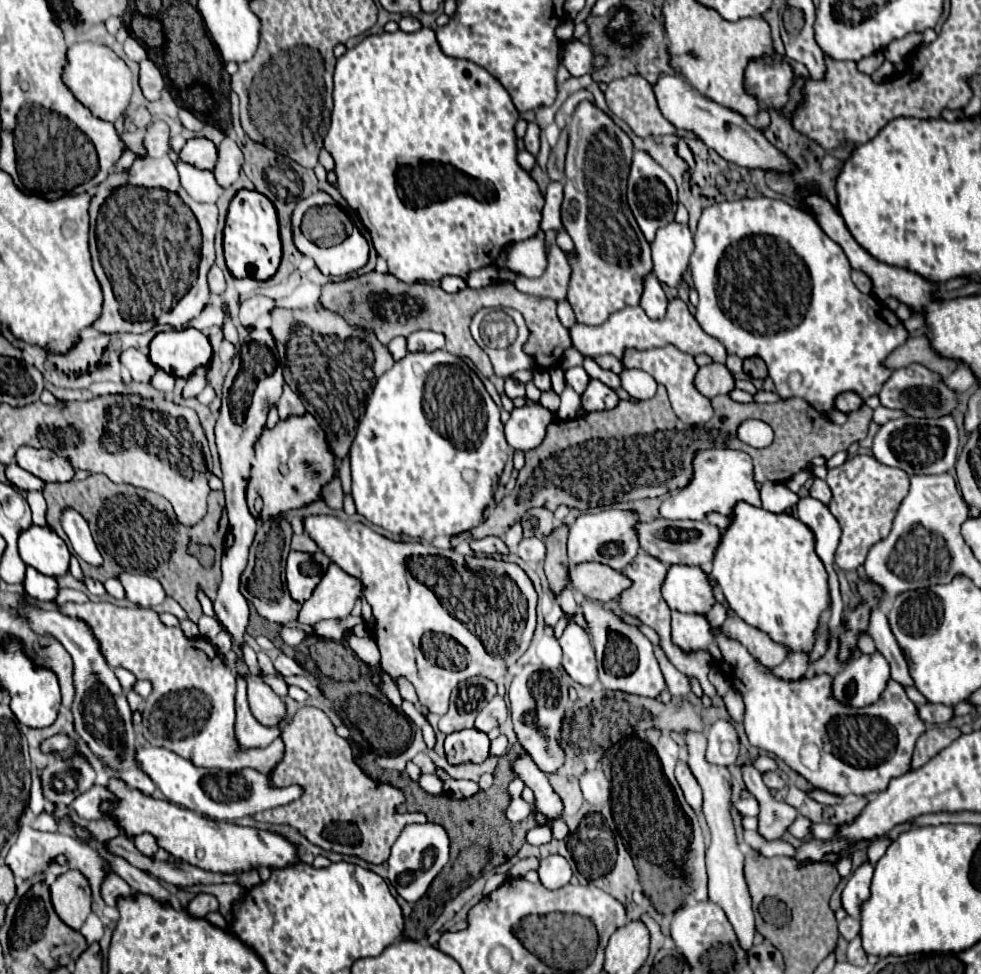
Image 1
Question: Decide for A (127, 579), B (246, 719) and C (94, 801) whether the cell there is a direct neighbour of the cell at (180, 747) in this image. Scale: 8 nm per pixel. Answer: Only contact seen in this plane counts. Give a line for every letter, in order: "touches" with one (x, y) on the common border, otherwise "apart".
A: touches (140, 606)
B: touches (234, 725)
C: apart

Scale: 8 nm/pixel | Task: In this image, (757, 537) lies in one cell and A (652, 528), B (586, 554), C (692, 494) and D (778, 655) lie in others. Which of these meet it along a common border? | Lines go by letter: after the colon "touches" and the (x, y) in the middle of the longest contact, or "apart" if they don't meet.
A: touches (716, 547)
B: apart
C: touches (743, 501)
D: touches (764, 631)

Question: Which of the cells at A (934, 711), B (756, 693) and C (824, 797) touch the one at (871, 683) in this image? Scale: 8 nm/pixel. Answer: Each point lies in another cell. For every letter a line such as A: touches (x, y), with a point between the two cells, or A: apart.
A: apart
B: touches (874, 701)
C: apart

